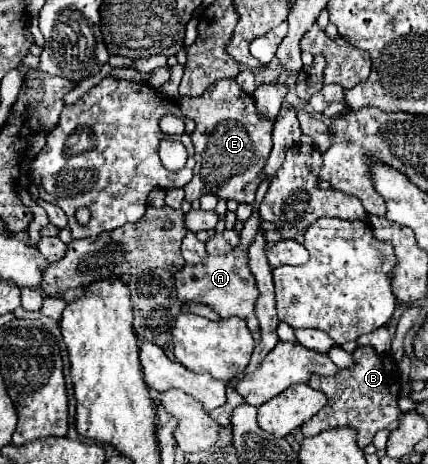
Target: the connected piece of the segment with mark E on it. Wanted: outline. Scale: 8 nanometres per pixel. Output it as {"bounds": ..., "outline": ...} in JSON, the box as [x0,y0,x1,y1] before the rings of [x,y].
{"bounds":[178,78,272,204],"outline":[[[228,78],[216,82],[214,88],[206,90],[202,96],[182,96],[178,98],[180,112],[196,122],[192,142],[196,148],[194,178],[184,186],[186,200],[194,202],[202,194],[216,194],[224,200],[232,198],[236,202],[254,204],[254,194],[264,174],[262,168],[272,150],[272,120],[260,118],[254,98],[240,90],[240,86]]]}

